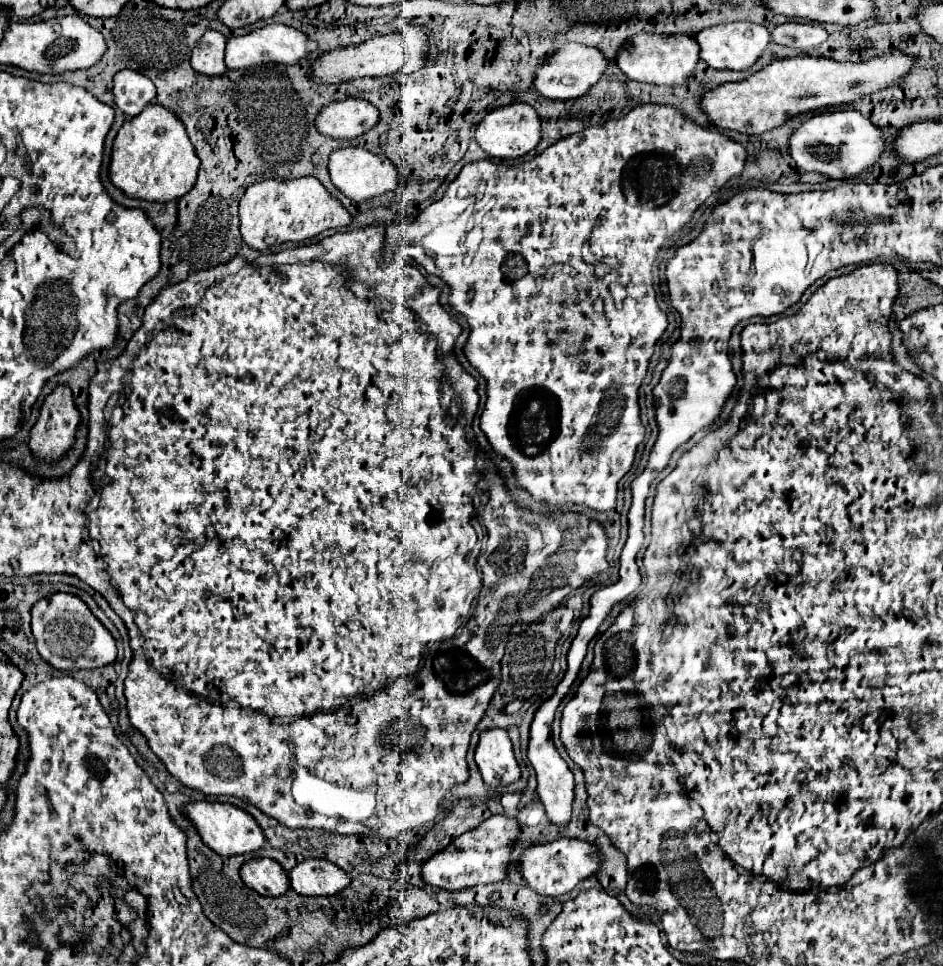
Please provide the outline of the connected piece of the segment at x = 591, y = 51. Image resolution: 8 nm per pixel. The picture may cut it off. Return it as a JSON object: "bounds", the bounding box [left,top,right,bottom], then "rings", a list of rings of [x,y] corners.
{"bounds":[534,44,608,100],"rings":[[[564,44],[560,46],[554,54],[550,54],[534,72],[534,88],[546,96],[546,98],[554,98],[554,100],[572,100],[578,98],[582,94],[588,92],[588,88],[592,84],[596,84],[604,70],[608,66],[608,60],[602,56],[602,52],[594,46],[586,46],[586,44]]]}

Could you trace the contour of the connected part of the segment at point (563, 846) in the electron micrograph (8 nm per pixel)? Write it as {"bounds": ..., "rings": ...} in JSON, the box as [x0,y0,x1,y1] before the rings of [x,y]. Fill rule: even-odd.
{"bounds":[518,838,602,896],"rings":[[[556,838],[548,844],[532,844],[518,856],[518,866],[524,880],[534,892],[544,896],[560,896],[570,892],[578,886],[578,882],[592,876],[600,868],[600,862],[602,854],[598,852],[598,848],[578,838]]]}

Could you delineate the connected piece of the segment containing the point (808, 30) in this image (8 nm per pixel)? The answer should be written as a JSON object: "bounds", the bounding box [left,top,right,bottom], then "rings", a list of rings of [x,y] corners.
{"bounds":[772,22,828,48],"rings":[[[786,22],[776,26],[772,32],[772,42],[780,46],[792,46],[792,48],[812,48],[820,46],[828,38],[828,32],[822,26],[816,24],[802,24],[802,22]]]}

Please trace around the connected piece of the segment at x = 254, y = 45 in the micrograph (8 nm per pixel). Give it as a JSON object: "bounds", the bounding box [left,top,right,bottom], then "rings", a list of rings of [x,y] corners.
{"bounds":[224,24,308,70],"rings":[[[268,24],[264,28],[258,28],[250,34],[244,36],[234,36],[226,42],[226,54],[224,54],[224,62],[230,70],[242,70],[242,68],[250,68],[256,64],[294,64],[294,62],[302,62],[308,56],[308,46],[306,46],[308,36],[298,32],[292,26],[284,26],[284,24]]]}

